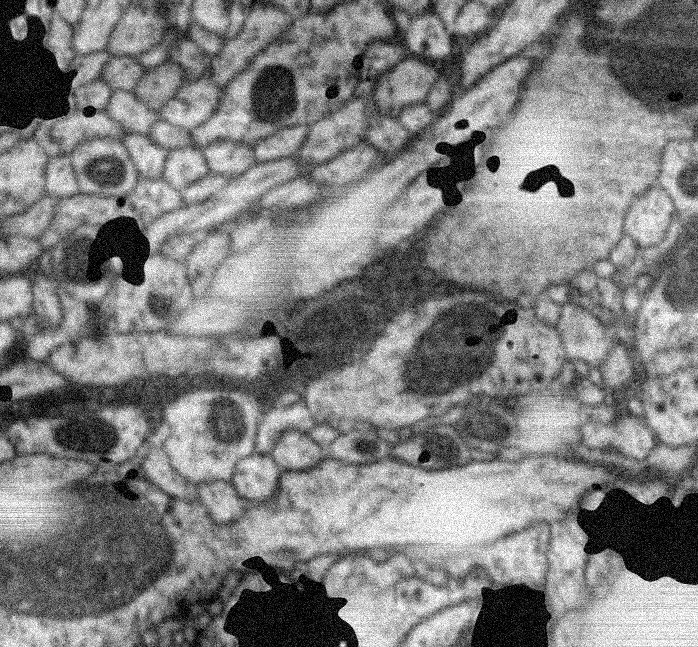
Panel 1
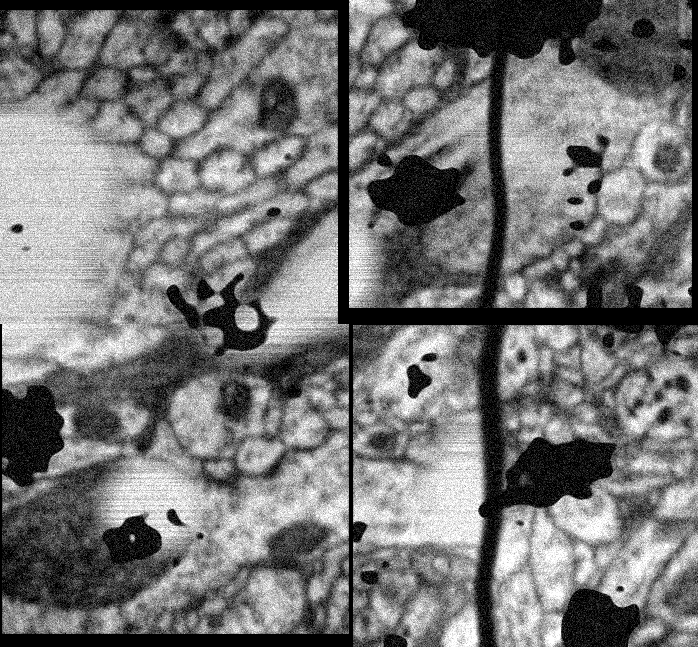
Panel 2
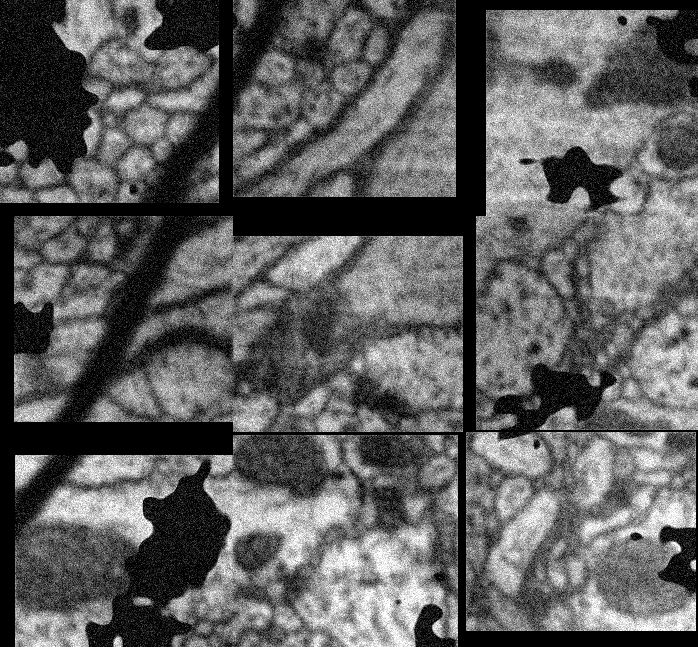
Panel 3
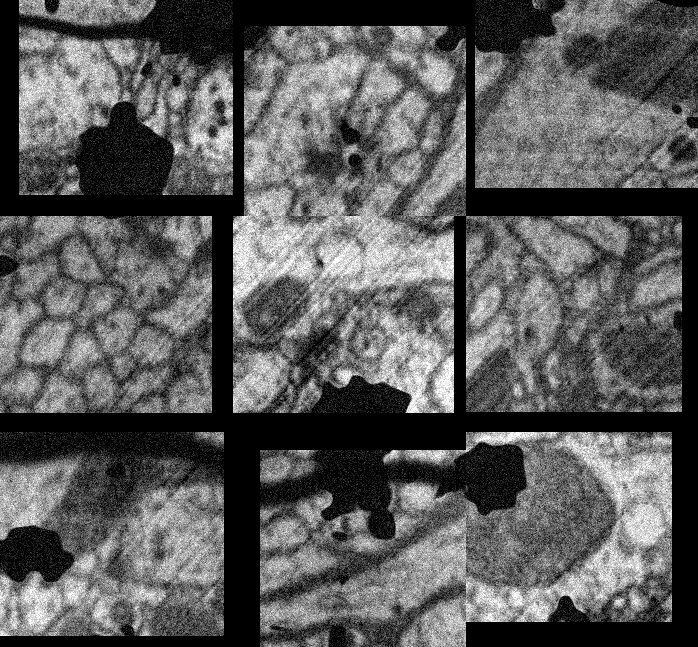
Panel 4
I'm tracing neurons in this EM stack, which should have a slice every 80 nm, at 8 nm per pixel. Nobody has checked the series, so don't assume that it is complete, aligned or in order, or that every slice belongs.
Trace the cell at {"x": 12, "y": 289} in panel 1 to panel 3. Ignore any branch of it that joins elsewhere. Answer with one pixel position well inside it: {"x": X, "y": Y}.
{"x": 83, "y": 277}

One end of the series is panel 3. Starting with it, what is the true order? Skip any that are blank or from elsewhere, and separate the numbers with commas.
3, 4, 2, 1

